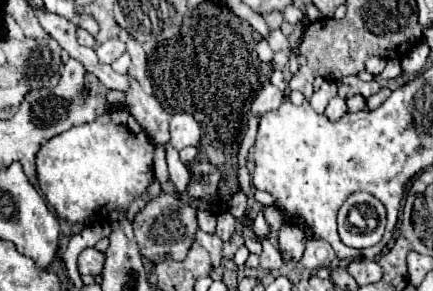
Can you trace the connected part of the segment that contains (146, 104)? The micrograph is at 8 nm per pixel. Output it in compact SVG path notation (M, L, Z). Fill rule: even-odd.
M130 78L130 96L126 96L124 108L136 118L136 122L146 130L146 134L164 146L170 140L168 134L168 114L162 110L154 96L142 92L140 84Z

